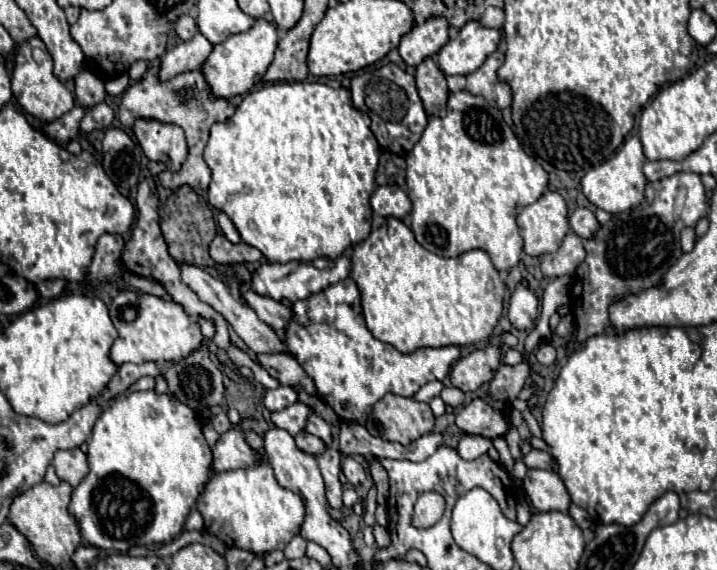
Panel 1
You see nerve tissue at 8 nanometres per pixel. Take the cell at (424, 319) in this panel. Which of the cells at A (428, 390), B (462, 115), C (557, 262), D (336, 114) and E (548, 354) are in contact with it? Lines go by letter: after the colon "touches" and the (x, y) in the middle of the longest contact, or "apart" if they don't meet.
A: apart
B: touches (456, 255)
C: apart
D: touches (362, 239)
E: apart

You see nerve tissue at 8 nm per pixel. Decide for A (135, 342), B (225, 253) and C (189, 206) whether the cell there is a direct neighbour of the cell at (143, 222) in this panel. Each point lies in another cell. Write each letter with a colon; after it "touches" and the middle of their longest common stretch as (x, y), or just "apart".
A: touches (183, 309)
B: apart
C: touches (164, 239)

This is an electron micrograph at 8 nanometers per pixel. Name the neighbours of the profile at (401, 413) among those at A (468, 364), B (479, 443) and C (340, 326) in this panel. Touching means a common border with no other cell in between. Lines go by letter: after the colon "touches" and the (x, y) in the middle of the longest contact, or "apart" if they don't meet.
A: apart
B: apart
C: touches (381, 398)

